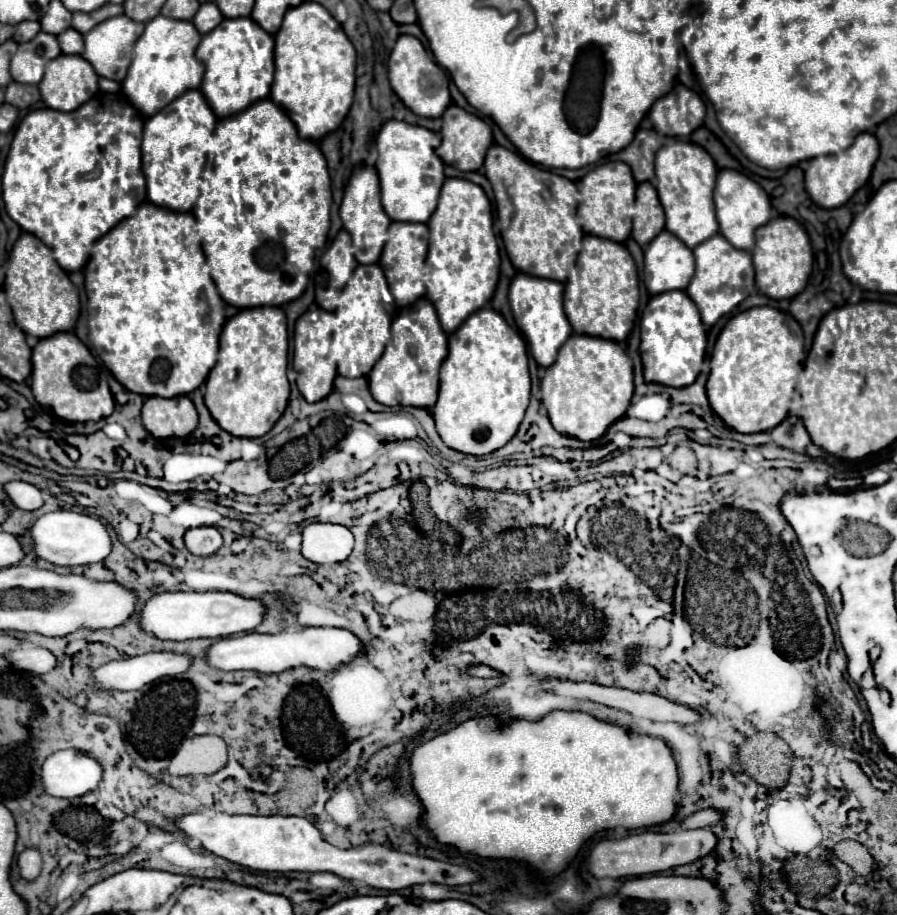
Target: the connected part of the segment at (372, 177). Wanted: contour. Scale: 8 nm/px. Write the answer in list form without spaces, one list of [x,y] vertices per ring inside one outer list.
[[[364,166],[364,168],[358,168],[352,172],[352,178],[350,178],[346,192],[344,192],[344,200],[340,204],[339,214],[344,222],[344,228],[352,236],[356,260],[360,264],[376,264],[380,254],[382,254],[382,246],[386,244],[386,230],[388,230],[392,220],[382,210],[378,174],[372,166]]]

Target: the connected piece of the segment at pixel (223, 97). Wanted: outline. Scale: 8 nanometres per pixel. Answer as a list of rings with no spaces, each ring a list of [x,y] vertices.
[[[224,18],[212,32],[202,36],[196,58],[206,70],[200,90],[206,94],[216,121],[238,114],[250,104],[268,98],[274,78],[274,38],[252,18]]]

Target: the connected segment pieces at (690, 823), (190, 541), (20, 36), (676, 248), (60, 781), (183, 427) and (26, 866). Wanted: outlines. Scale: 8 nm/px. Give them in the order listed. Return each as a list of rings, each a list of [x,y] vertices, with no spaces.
[[[708,808],[708,810],[700,810],[700,812],[690,814],[688,818],[684,818],[680,822],[680,826],[686,830],[688,828],[708,828],[708,826],[714,826],[718,820],[720,820],[720,814],[712,808]]]
[[[212,526],[192,528],[184,534],[186,550],[194,556],[212,556],[222,546],[222,536]]]
[[[26,20],[26,22],[20,22],[20,24],[16,26],[14,40],[16,40],[16,42],[28,42],[28,40],[34,38],[38,32],[40,32],[40,22]]]
[[[666,230],[644,248],[644,262],[644,284],[650,294],[686,290],[694,276],[692,250]]]
[[[58,750],[50,754],[40,772],[44,792],[54,798],[80,798],[94,790],[102,778],[102,768],[78,750]]]
[[[188,396],[146,398],[142,424],[154,438],[186,438],[198,426],[198,412]]]
[[[26,848],[18,858],[18,868],[20,868],[20,876],[24,880],[34,880],[40,874],[40,868],[42,868],[40,852],[34,850],[34,848]]]

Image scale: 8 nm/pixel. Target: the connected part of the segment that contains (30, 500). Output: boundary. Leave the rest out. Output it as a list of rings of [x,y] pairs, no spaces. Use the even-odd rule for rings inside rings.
[[[6,482],[4,492],[10,498],[10,502],[20,510],[36,510],[44,504],[44,492],[40,492],[28,482]]]

